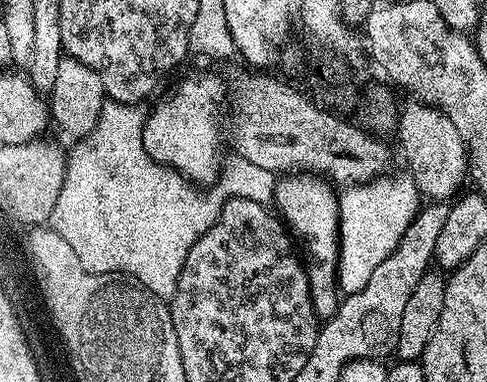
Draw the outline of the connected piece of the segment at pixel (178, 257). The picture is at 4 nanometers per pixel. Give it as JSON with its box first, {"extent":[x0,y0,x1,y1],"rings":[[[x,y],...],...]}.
{"extent":[49,103,277,298],"rings":[[[104,103],[97,118],[97,126],[93,126],[88,136],[76,143],[79,145],[75,149],[67,152],[65,182],[61,186],[61,195],[57,198],[57,206],[49,224],[57,234],[61,234],[61,238],[65,238],[65,242],[69,242],[69,246],[73,246],[73,254],[81,258],[81,266],[85,266],[85,270],[122,274],[134,283],[142,284],[154,296],[170,298],[175,294],[181,266],[193,242],[197,242],[199,236],[213,227],[219,219],[223,203],[235,196],[266,205],[274,199],[277,176],[253,162],[238,159],[231,166],[226,165],[222,169],[221,179],[214,187],[200,191],[182,172],[175,172],[149,158],[143,145],[144,119],[142,107]]]}

